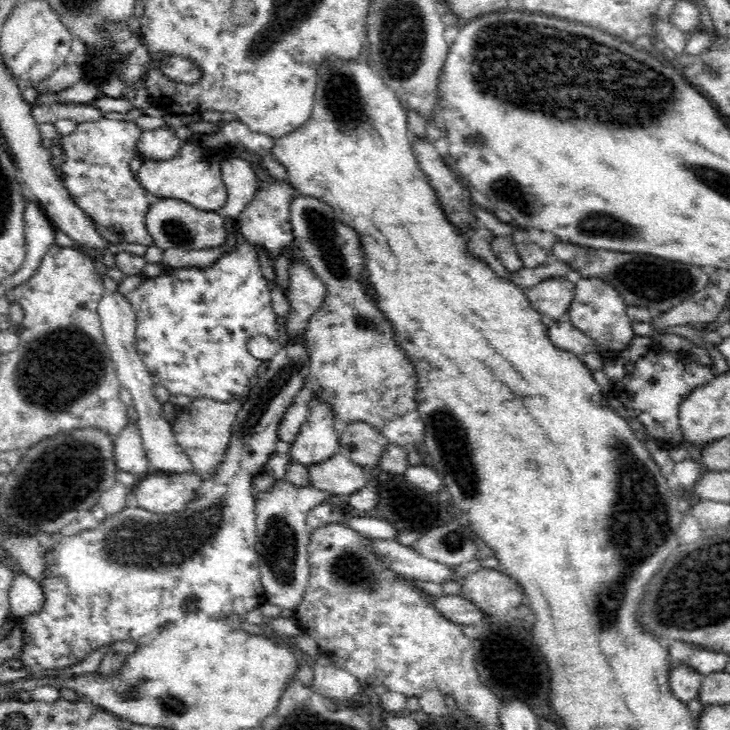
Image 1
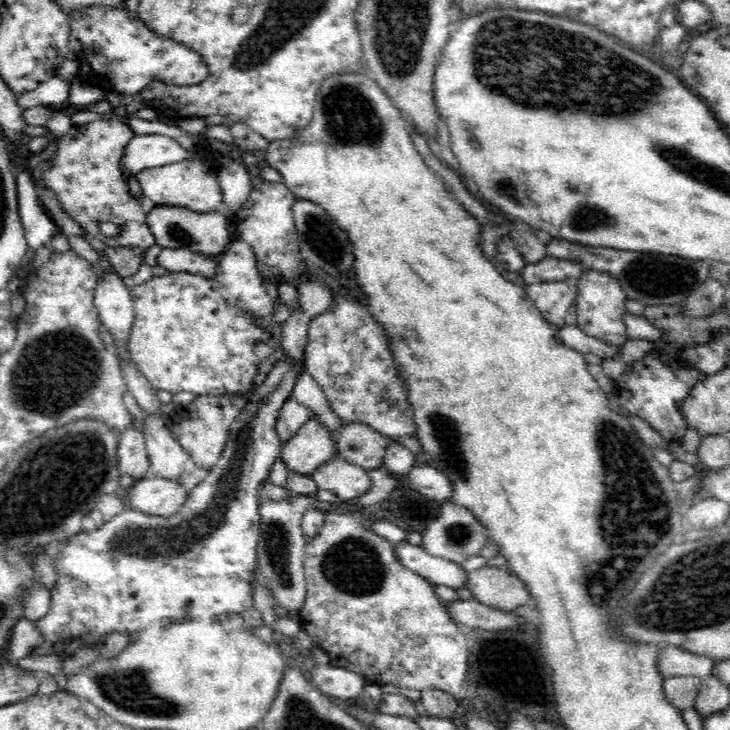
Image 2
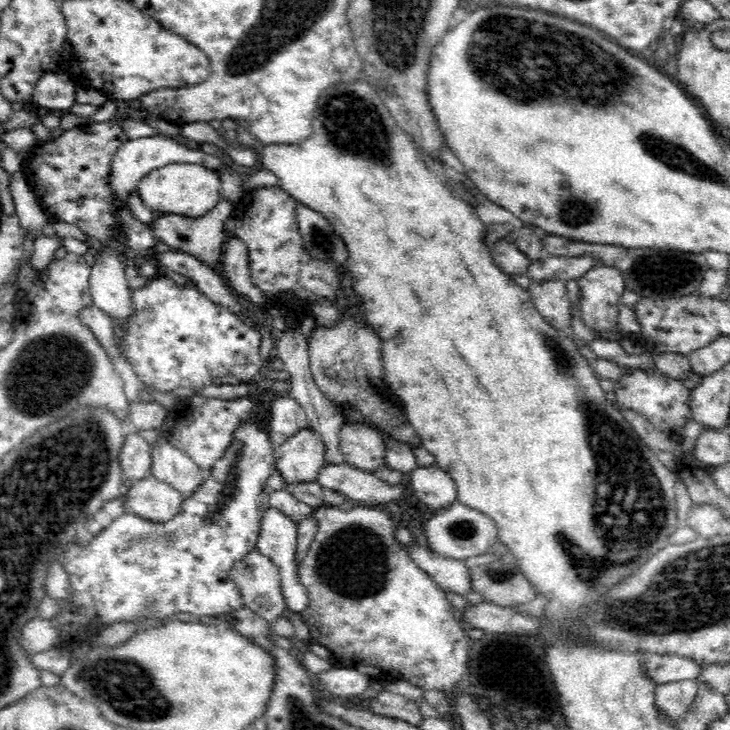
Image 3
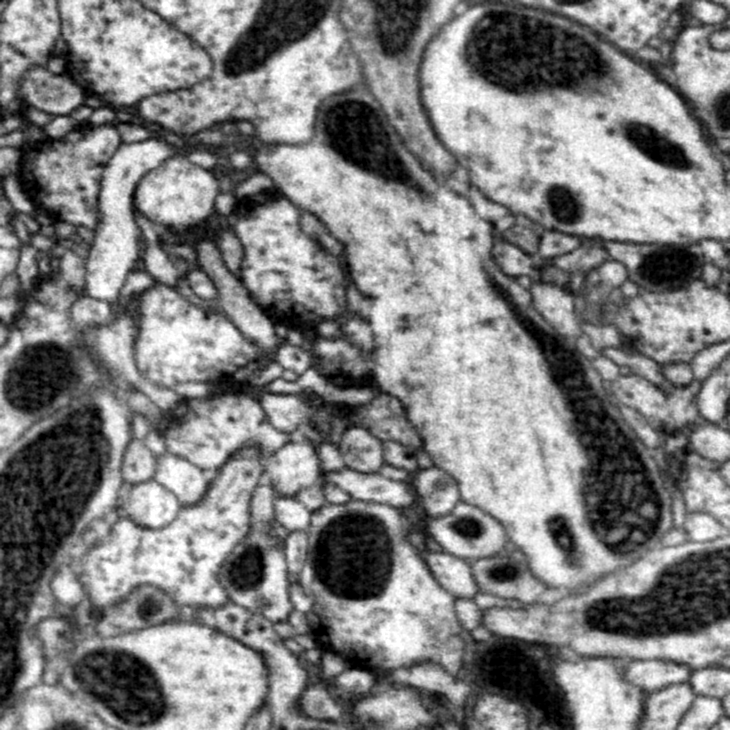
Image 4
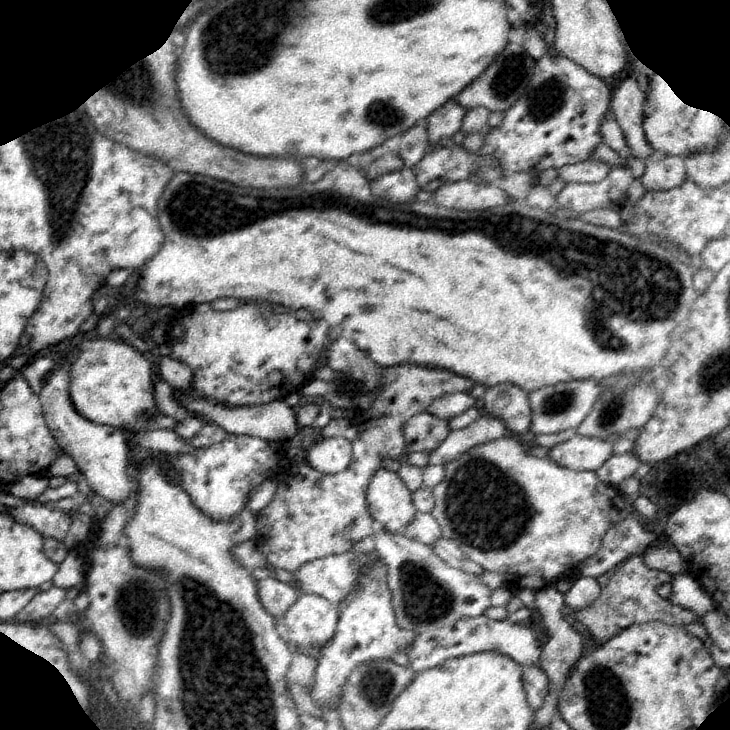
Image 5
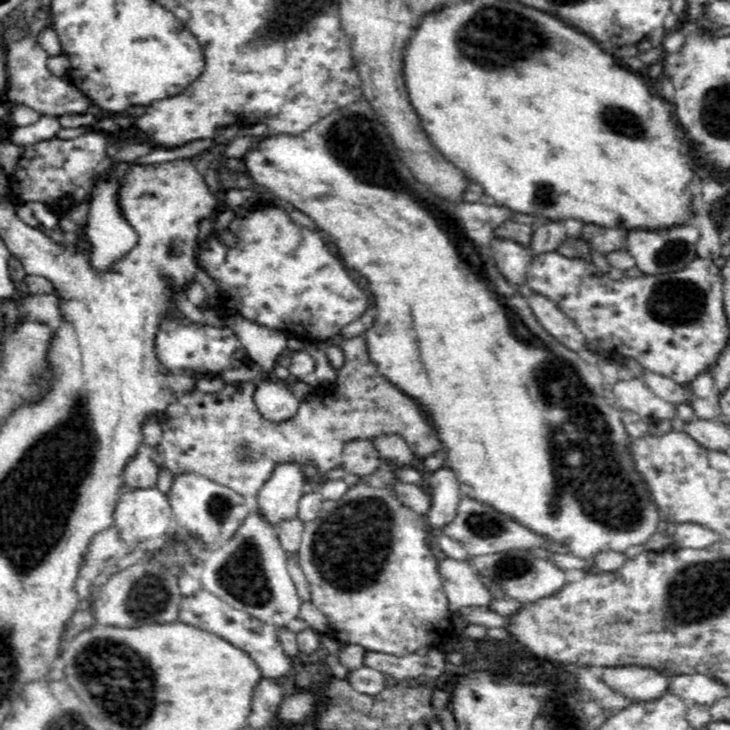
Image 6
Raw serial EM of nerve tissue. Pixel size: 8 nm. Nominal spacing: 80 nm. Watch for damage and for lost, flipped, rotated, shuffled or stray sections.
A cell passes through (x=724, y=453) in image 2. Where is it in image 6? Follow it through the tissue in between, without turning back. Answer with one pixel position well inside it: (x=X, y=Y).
(x=707, y=434)

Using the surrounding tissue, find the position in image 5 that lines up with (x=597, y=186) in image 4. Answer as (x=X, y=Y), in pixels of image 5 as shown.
(x=405, y=75)

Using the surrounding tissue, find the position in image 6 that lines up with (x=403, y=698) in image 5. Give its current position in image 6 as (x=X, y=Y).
(x=159, y=629)

